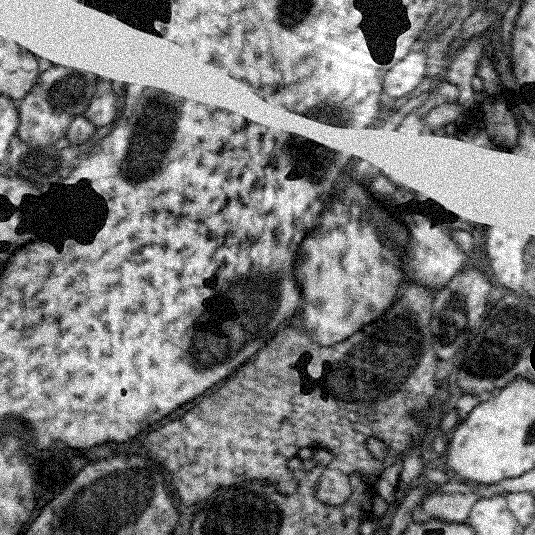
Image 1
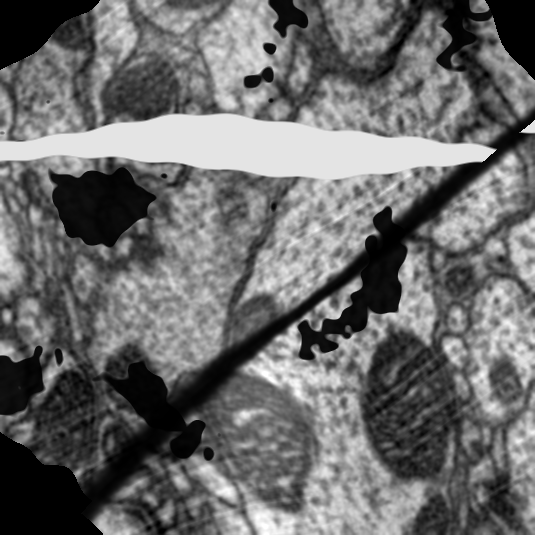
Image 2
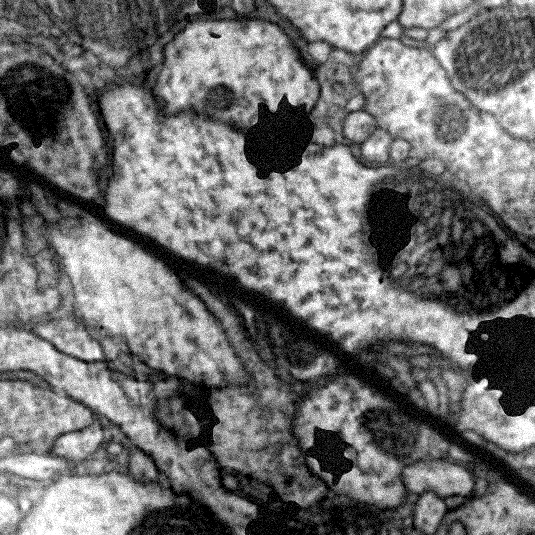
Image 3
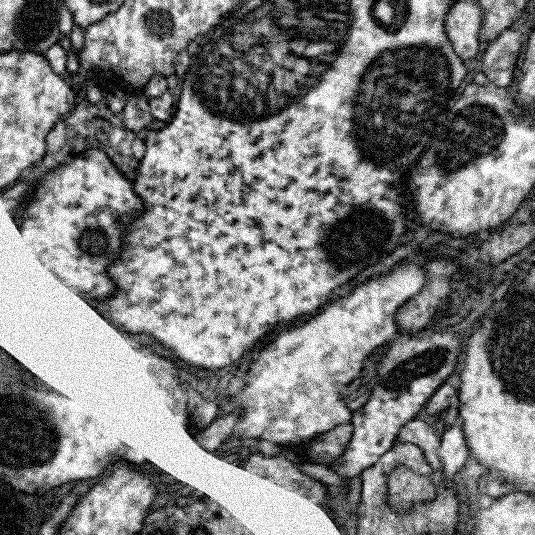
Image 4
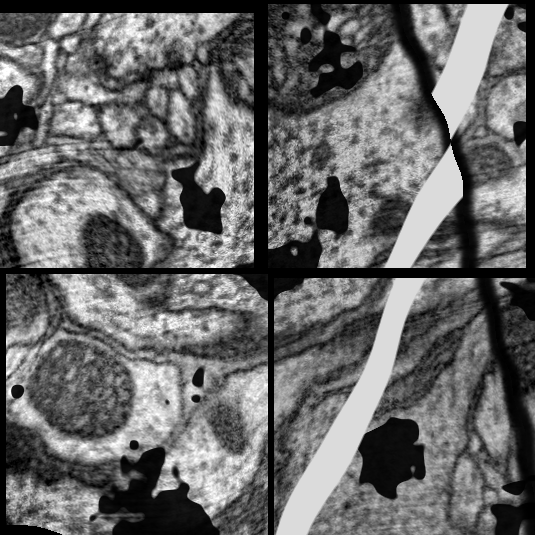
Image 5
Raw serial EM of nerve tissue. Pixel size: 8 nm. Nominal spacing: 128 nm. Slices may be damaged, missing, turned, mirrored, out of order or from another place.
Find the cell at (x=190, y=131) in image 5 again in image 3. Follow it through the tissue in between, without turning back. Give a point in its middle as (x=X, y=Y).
(x=375, y=149)

